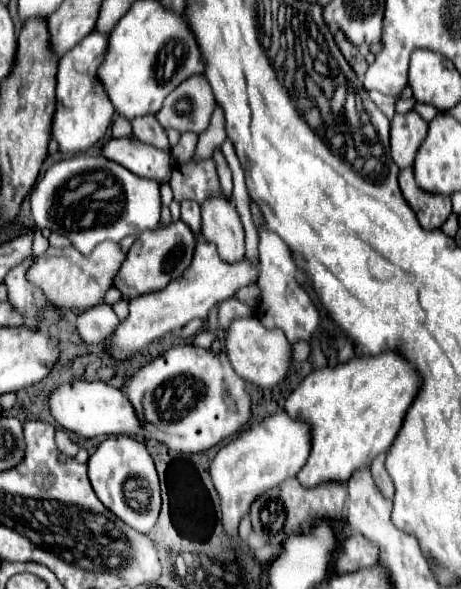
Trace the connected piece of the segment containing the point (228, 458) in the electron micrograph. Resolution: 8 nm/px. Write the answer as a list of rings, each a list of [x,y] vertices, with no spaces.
[[[278,411],[276,415],[266,417],[262,423],[250,425],[228,445],[220,447],[220,451],[212,459],[210,477],[220,497],[222,529],[226,531],[226,535],[236,537],[240,519],[250,513],[250,505],[254,503],[254,499],[270,491],[270,487],[278,487],[286,479],[294,477],[306,463],[308,453],[310,427],[306,429],[306,423],[290,419],[286,411]]]

